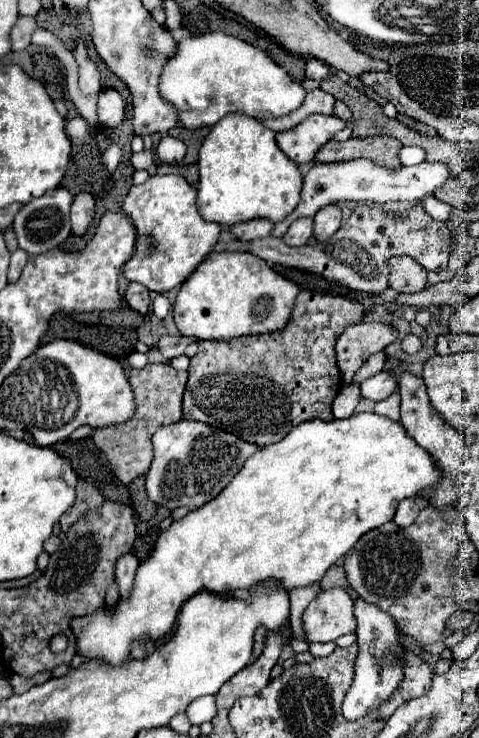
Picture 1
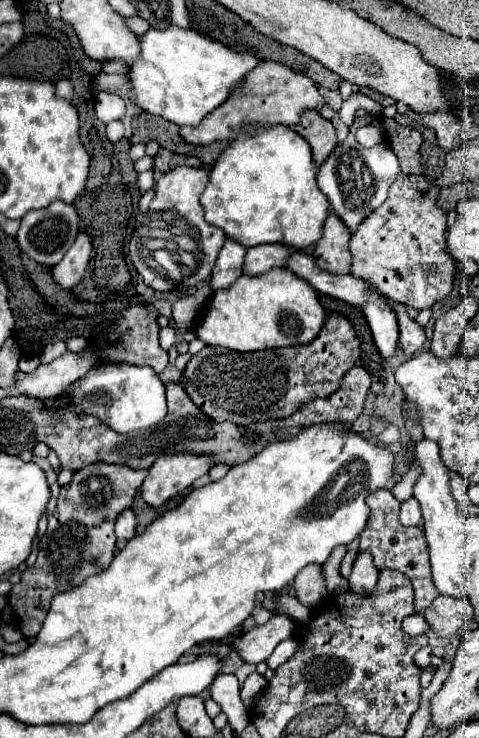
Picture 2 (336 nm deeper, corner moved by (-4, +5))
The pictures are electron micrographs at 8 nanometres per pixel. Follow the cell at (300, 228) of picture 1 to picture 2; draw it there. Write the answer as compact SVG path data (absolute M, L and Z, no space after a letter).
M264 244L248 248L248 254L244 256L244 274L246 276L260 276L266 274L272 268L284 266L286 258L292 254L290 248L280 244Z

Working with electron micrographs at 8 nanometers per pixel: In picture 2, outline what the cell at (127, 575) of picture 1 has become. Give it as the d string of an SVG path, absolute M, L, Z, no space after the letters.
M128 508L120 512L120 518L116 518L116 536L130 540L134 534L136 534L136 518L134 512Z

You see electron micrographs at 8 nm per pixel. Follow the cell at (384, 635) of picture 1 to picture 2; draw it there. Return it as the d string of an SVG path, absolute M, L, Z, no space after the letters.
M360 552L356 556L356 562L352 566L352 574L350 574L348 582L350 582L352 592L356 592L360 596L372 594L372 590L376 588L376 582L378 582L378 570L368 552Z

